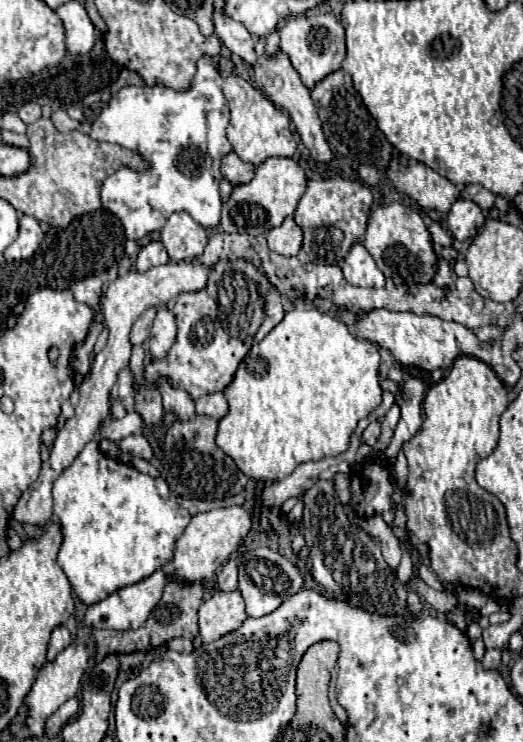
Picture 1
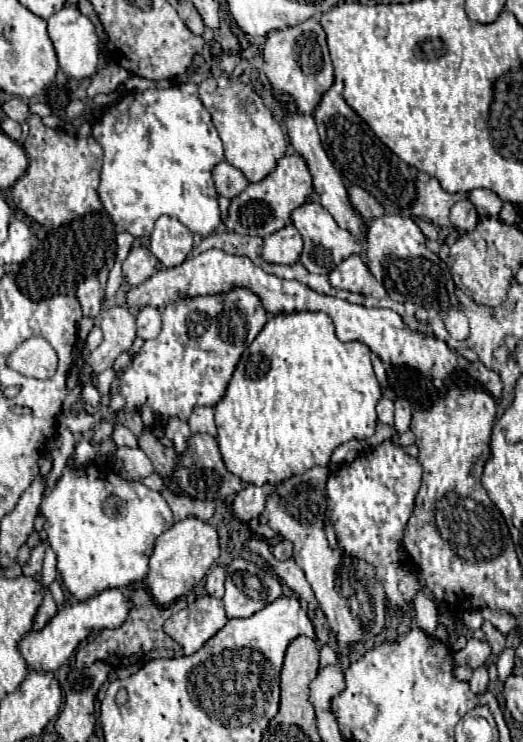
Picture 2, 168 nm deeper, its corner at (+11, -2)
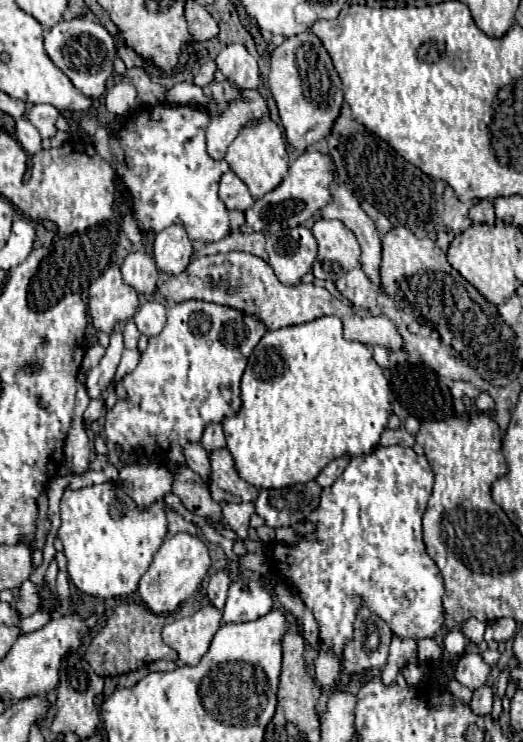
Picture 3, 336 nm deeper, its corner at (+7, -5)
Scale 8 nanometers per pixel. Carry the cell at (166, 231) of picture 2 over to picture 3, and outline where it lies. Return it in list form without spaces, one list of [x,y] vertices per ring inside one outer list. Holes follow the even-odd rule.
[[[172,224],[156,234],[154,260],[156,266],[166,274],[182,274],[192,258],[192,240],[186,230]]]

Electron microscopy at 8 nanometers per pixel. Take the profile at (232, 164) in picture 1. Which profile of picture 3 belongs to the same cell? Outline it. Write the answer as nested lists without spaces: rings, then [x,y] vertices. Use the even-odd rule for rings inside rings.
[[[232,170],[222,174],[220,200],[226,204],[228,210],[240,210],[240,212],[244,212],[254,202],[254,198],[248,192],[248,186]]]

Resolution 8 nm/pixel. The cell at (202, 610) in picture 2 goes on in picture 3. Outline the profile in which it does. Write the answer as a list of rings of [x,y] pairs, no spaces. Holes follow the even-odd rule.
[[[212,604],[202,606],[190,618],[180,618],[164,626],[162,638],[168,646],[172,646],[182,664],[196,666],[200,658],[206,654],[210,640],[222,624],[222,612]]]

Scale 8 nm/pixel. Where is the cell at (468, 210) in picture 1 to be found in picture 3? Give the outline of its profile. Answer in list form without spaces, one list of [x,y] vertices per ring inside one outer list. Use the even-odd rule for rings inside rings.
[[[480,200],[476,202],[470,212],[468,218],[474,224],[494,224],[494,210],[492,210],[492,200]]]

